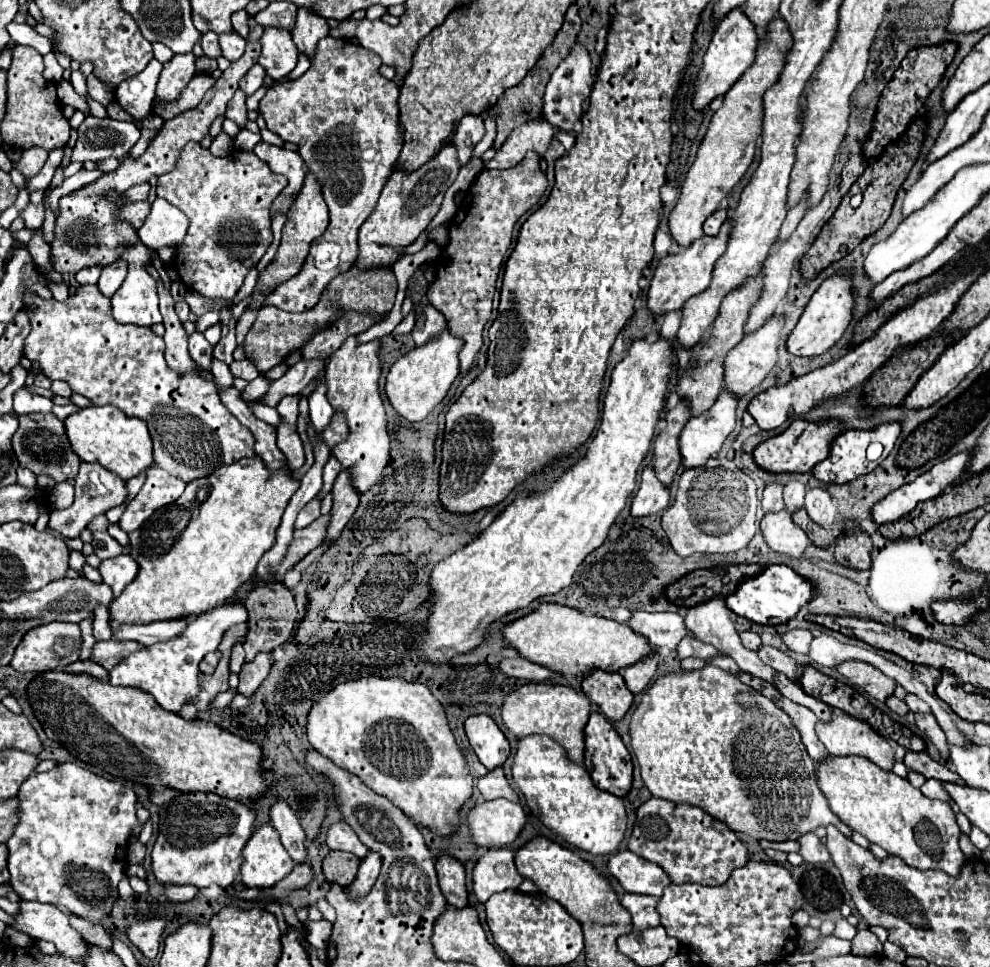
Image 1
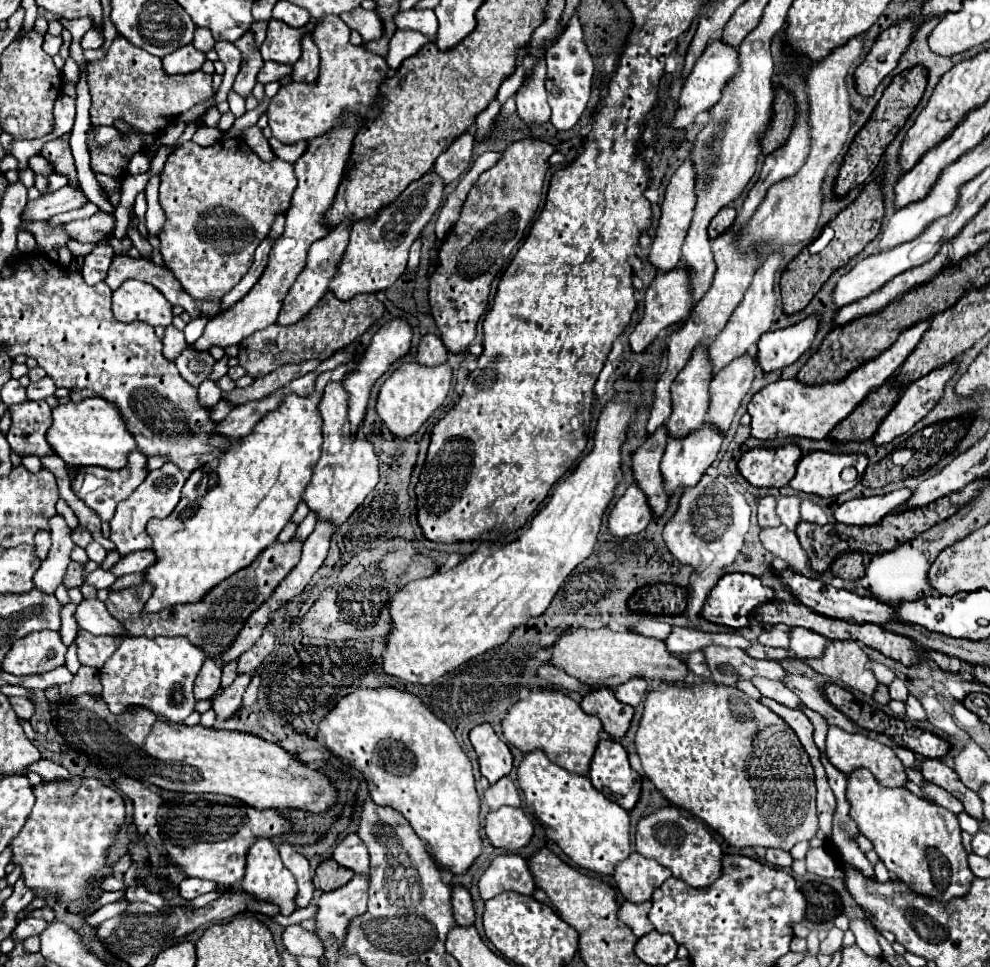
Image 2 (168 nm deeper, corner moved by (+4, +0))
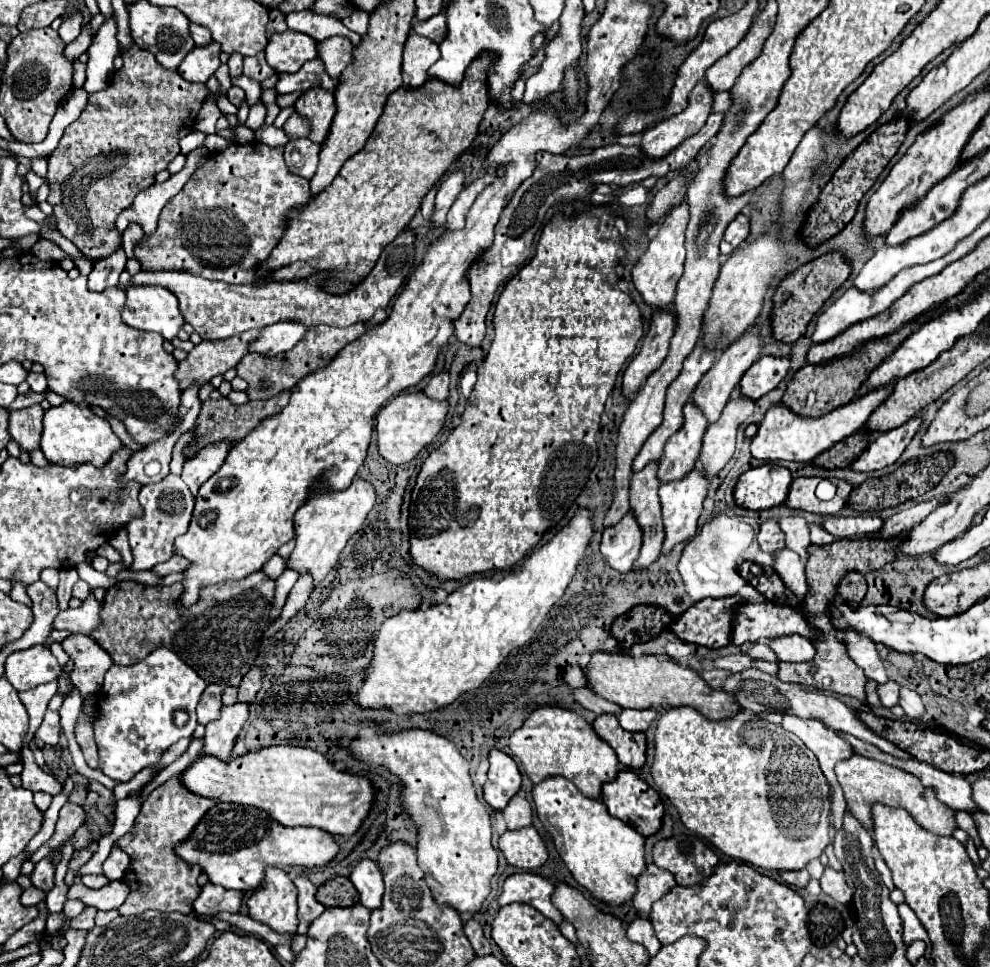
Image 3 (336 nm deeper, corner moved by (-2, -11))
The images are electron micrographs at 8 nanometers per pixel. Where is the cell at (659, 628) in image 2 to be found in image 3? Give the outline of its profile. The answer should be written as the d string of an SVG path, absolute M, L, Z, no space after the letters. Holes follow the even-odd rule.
M670 641L666 645L666 655L674 661L680 661L680 659L688 659L690 655L694 653L694 645L690 643L682 643L682 641Z

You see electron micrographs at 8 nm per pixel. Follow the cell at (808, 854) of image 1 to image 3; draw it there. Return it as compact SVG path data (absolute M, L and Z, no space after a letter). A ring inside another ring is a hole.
M826 865L824 875L820 877L820 885L822 885L822 891L826 895L834 897L840 903L850 903L852 889L846 885L846 877L844 877L842 871L836 871L830 865Z

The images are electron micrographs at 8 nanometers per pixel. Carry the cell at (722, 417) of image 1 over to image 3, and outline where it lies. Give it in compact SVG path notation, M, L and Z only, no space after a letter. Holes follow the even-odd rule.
M692 469L688 475L684 475L684 479L676 479L672 483L660 485L662 519L664 519L664 531L666 531L666 539L664 539L664 547L662 547L664 553L668 553L676 543L688 541L696 533L696 521L700 517L702 501L708 493L708 487L710 487L710 479L700 469Z

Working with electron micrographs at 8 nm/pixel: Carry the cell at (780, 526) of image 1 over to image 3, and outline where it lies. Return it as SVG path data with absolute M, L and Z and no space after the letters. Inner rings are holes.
M780 549L774 555L774 569L782 575L784 585L794 591L794 595L802 601L806 595L806 577L804 577L804 561L790 549Z

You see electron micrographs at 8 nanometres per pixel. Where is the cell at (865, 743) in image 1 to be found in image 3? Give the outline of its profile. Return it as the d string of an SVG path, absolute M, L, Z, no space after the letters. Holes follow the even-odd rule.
M852 755L852 759L842 759L840 763L836 763L836 775L838 775L838 783L844 791L848 809L856 815L856 819L866 829L872 827L870 807L876 801L884 803L884 805L892 805L892 807L904 807L924 829L928 829L936 835L952 835L952 831L956 827L952 809L948 805L940 803L934 797L932 789L928 789L928 795L924 795L924 785L920 783L920 779L912 773L906 773L904 769L892 767L882 761L862 757L862 755Z

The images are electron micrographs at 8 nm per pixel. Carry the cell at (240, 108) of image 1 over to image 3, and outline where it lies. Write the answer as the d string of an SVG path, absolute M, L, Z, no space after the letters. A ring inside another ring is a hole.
M260 51L258 55L254 55L254 57L244 57L244 75L246 75L246 77L262 83L262 81L266 81L268 77L272 77L274 73L276 73L276 71L266 63L262 51Z

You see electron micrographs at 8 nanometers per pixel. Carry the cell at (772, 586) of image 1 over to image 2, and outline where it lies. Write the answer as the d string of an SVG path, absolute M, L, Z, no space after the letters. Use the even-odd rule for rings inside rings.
M726 574L722 580L716 582L716 586L710 590L710 596L706 598L704 608L700 610L700 616L712 624L728 626L728 628L742 628L752 622L750 612L758 606L764 604L766 600L774 600L772 588L762 586L762 582L750 574Z

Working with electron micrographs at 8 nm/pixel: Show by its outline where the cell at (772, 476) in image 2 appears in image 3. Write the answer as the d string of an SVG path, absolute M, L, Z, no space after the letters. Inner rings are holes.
M766 463L740 475L734 489L734 499L740 507L746 509L754 511L770 509L786 501L790 485L792 485L792 475L786 467L780 467L776 463Z

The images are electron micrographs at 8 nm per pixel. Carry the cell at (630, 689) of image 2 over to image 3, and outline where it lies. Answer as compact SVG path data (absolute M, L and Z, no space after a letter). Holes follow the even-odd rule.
M650 707L650 709L622 709L618 713L618 721L626 731L646 731L656 717L658 717L658 711L654 707Z

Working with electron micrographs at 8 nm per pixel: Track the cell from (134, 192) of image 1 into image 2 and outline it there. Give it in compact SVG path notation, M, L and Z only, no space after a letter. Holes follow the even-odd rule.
M64 186L58 192L40 196L36 200L28 200L28 206L22 212L22 220L50 220L60 212L68 212L72 208L80 208L88 202L82 190Z

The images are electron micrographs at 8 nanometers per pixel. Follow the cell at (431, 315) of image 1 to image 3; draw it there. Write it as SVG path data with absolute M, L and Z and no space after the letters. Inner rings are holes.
M444 369L444 371L440 371L440 373L436 373L436 375L430 377L430 381L428 381L428 385L424 387L424 391L426 391L428 397L432 397L432 399L446 399L446 397L448 397L448 383L450 383L448 371Z

